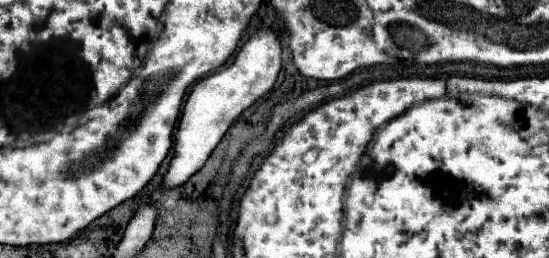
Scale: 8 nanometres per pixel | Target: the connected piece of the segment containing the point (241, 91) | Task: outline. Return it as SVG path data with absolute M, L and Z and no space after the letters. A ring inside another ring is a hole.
M260 29L240 49L240 53L236 55L236 61L230 67L220 69L200 79L194 85L178 125L174 159L170 161L170 169L164 177L166 187L176 187L188 181L188 177L194 175L206 163L212 149L220 143L220 139L224 137L232 121L242 111L246 111L256 99L260 99L274 87L276 77L280 73L280 51L282 49L280 49L278 35L272 29Z

